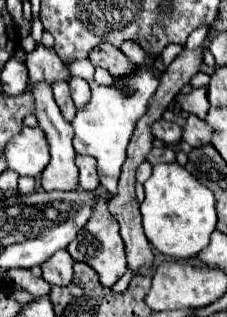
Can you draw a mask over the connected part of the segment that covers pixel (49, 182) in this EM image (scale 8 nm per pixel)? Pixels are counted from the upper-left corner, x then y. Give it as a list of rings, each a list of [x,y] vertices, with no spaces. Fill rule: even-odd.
[[[42,81],[42,83],[32,85],[32,95],[34,95],[34,115],[38,119],[38,127],[44,131],[44,137],[46,137],[48,147],[50,147],[50,163],[42,171],[42,187],[46,191],[54,191],[54,189],[70,191],[70,189],[78,187],[78,167],[74,163],[76,151],[72,147],[72,127],[62,117],[56,101],[52,99],[52,85],[50,83]]]

